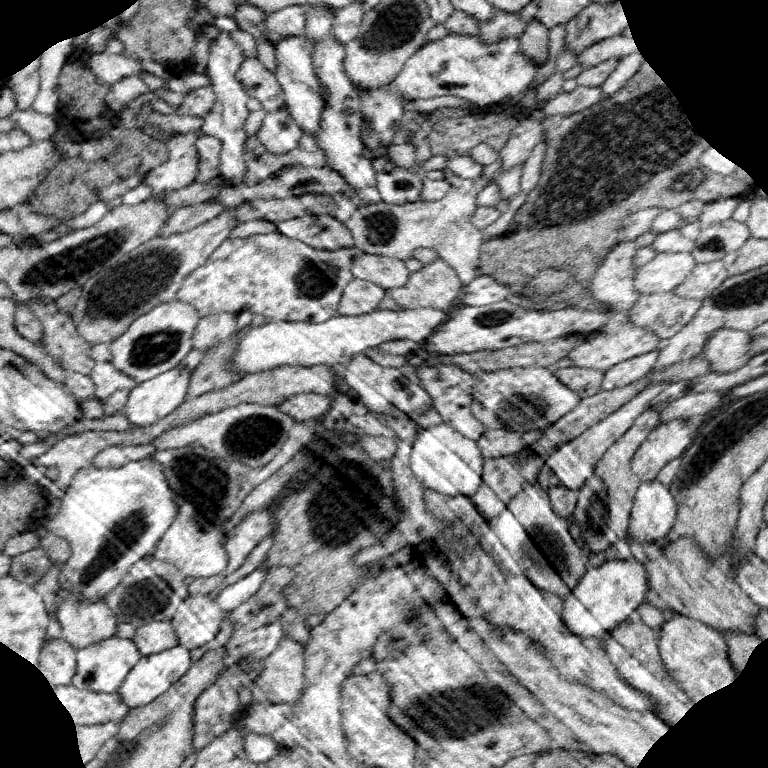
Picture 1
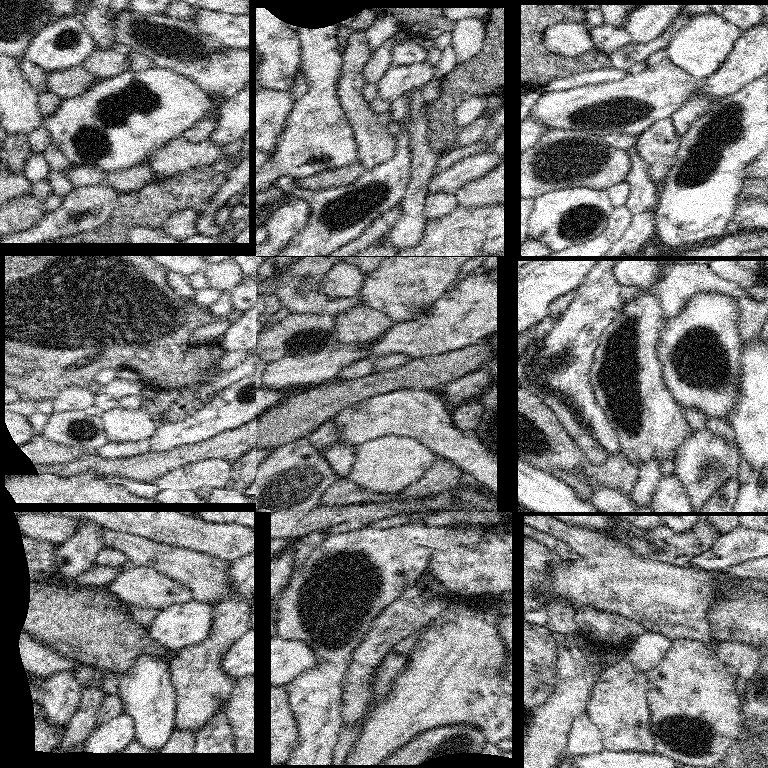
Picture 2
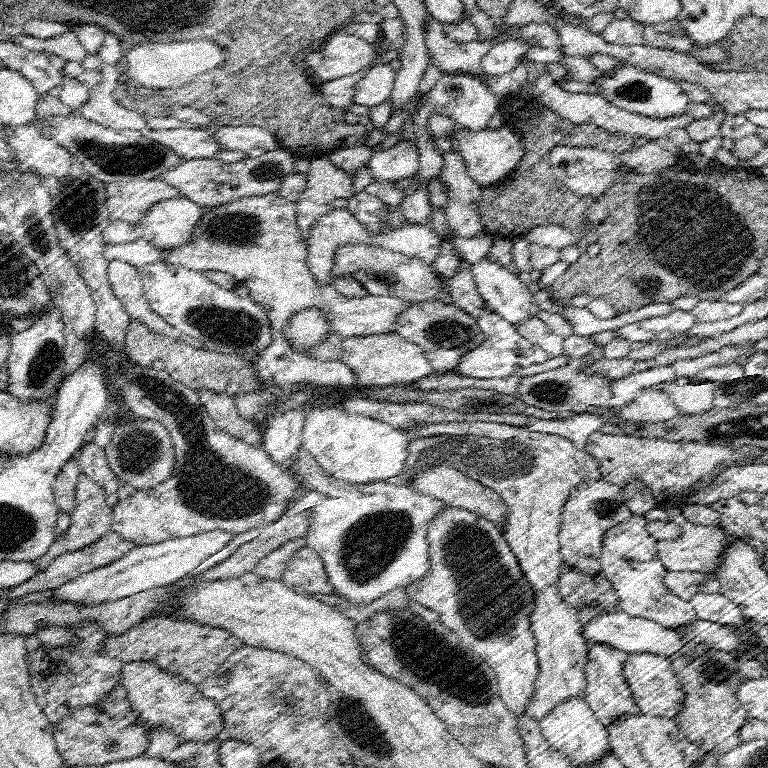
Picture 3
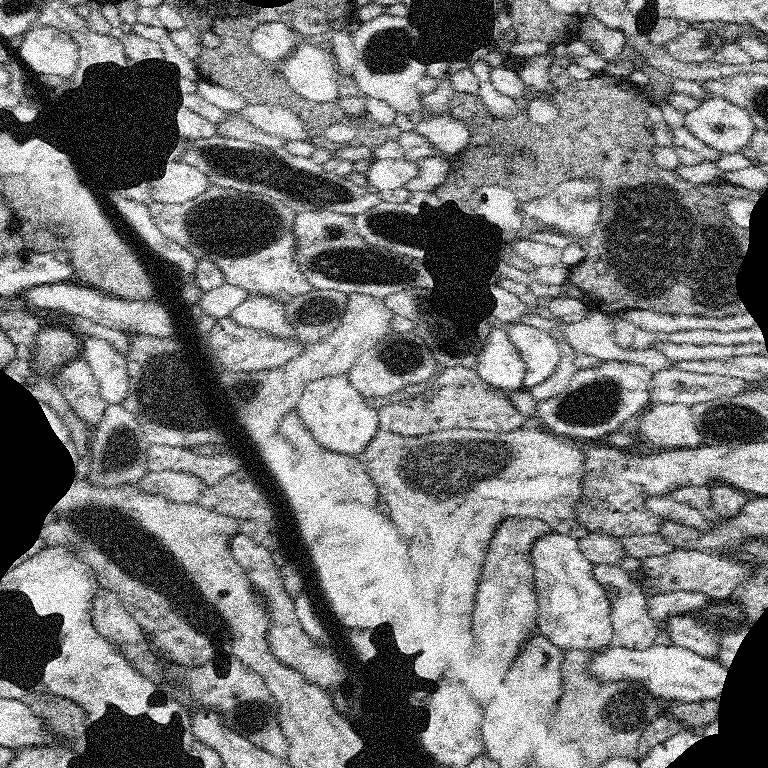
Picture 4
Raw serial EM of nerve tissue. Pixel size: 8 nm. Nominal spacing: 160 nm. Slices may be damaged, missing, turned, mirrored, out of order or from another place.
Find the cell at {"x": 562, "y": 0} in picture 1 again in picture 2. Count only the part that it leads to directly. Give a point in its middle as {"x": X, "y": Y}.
{"x": 15, "y": 102}

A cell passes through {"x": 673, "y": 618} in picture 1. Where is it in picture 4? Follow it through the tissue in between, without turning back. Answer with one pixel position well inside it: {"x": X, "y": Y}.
{"x": 450, "y": 489}

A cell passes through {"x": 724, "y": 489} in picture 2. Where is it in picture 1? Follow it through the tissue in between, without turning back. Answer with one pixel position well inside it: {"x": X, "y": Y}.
{"x": 155, "y": 637}

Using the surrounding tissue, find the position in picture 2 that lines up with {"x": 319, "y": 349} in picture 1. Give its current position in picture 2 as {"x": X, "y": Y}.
{"x": 430, "y": 340}

